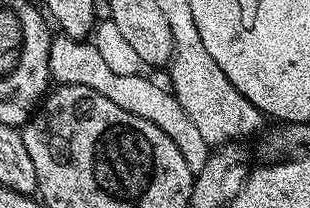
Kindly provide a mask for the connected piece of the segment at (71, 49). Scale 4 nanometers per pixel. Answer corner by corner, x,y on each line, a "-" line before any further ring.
63,34
53,35
48,55
48,74
57,85
90,86
90,90
98,90
98,94
110,98
114,106
122,106
122,110
138,114
138,118
146,118
146,122
158,126
158,130
162,130
162,134
166,134
166,138
170,138
170,142
178,146
182,159
194,174
206,165
210,153
210,141
202,134
198,124
190,122
190,114
186,114
186,110
178,102
176,93
154,86
154,82
150,82
147,74
139,76
114,74
114,70
110,70
110,66
106,66
106,61
98,55
94,45

